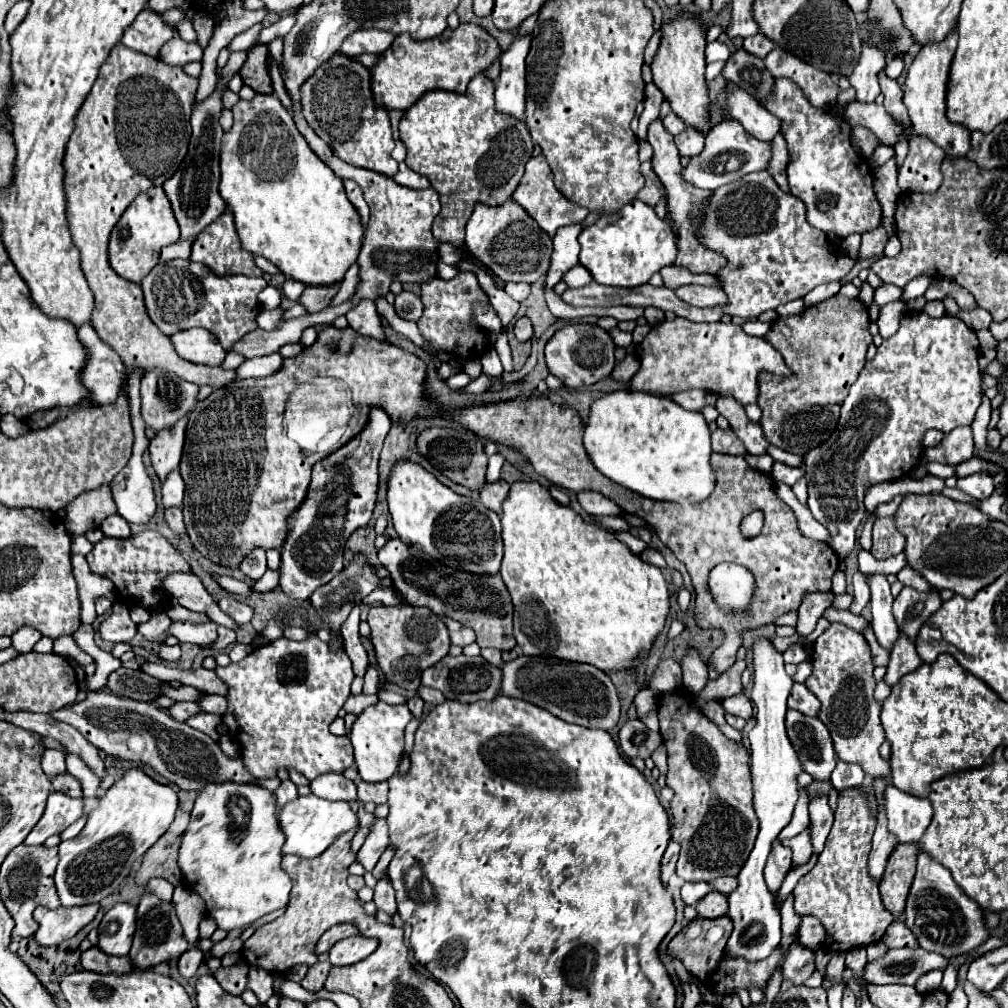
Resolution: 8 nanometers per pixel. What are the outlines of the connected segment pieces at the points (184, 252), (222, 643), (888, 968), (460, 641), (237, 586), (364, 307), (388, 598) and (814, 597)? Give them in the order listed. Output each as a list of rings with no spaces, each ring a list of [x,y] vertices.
[[[179,240],[167,248],[161,250],[161,260],[173,260],[173,258],[189,258],[193,240]]]
[[[219,626],[219,638],[213,644],[213,648],[227,648],[231,644],[235,644],[235,632],[225,628],[225,626]]]
[[[889,950],[885,958],[869,962],[865,968],[865,980],[869,984],[915,984],[915,980],[935,968],[945,968],[947,960],[941,954],[927,950]]]
[[[441,618],[449,630],[449,636],[451,636],[451,644],[457,644],[457,646],[467,646],[471,642],[475,642],[475,632],[467,626],[461,626],[459,622],[453,622],[453,618]]]
[[[211,574],[213,580],[217,580],[225,590],[239,590],[237,594],[249,594],[249,586],[241,580],[235,580],[235,578],[229,578],[229,576],[219,576],[219,574]]]
[[[361,300],[353,310],[349,310],[347,318],[349,318],[349,326],[357,334],[371,336],[371,338],[377,338],[377,340],[385,340],[383,328],[381,328],[381,322],[379,322],[379,316],[377,316],[375,302]]]
[[[377,588],[373,590],[367,598],[363,598],[365,604],[389,604],[389,606],[397,606],[397,604],[407,604],[401,594],[397,594],[393,588]]]
[[[825,592],[825,594],[807,594],[797,610],[799,620],[795,626],[795,630],[799,636],[809,636],[815,630],[815,622],[819,620],[819,616],[827,610],[827,606],[831,604],[833,594]]]

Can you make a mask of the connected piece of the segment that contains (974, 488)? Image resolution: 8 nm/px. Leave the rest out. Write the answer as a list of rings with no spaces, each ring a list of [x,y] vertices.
[[[985,472],[981,474],[971,474],[971,476],[965,476],[965,478],[957,478],[957,488],[965,494],[969,494],[971,498],[977,498],[977,500],[983,500],[987,496],[991,496],[991,492],[995,490],[995,484],[993,484],[993,478]]]

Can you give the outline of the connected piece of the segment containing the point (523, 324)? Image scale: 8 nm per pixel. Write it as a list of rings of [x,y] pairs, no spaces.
[[[527,316],[519,318],[519,320],[517,320],[517,324],[515,324],[515,336],[517,336],[521,342],[525,342],[525,340],[529,340],[529,338],[531,338],[531,334],[533,334],[531,320],[529,320]]]

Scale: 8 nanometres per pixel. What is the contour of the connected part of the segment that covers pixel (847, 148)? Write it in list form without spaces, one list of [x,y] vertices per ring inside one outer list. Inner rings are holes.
[[[775,80],[775,94],[765,108],[783,120],[781,132],[789,144],[789,188],[807,206],[807,222],[827,234],[845,238],[853,232],[869,232],[881,224],[881,206],[873,192],[873,174],[865,158],[851,146],[851,128],[843,118],[831,118],[809,104],[801,88],[787,80]]]

